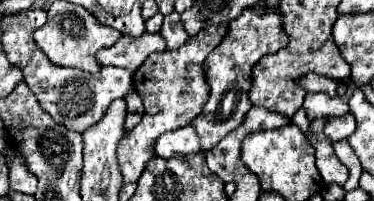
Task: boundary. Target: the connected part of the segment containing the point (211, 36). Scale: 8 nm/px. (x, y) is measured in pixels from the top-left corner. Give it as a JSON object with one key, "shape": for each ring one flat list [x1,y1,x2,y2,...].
{"shape":[[226,25,206,27,198,35,190,37,180,49,152,53,144,61,144,65,134,73,134,89,144,101,144,117,132,131,128,131,122,137,118,145,120,147,118,161,120,161,124,183,138,181,146,161,154,157,152,149,160,135,164,135,166,131,176,131,182,125,192,123,192,119,202,113,202,107,208,99,208,85,202,75,202,63,208,57,208,53,222,41,224,35,226,35]]}

